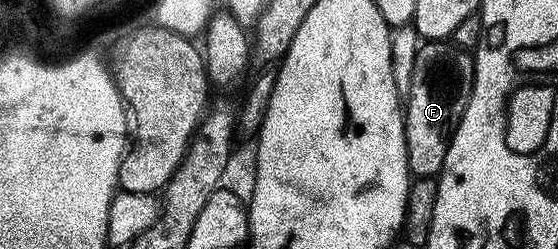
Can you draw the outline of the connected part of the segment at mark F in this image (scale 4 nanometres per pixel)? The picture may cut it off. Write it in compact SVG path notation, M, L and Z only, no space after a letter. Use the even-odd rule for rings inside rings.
M427 40L420 45L413 63L412 80L409 92L405 97L405 148L407 163L415 178L435 178L443 170L445 156L451 147L451 138L459 127L461 116L469 104L471 89L475 83L475 59L466 49L447 40Z

